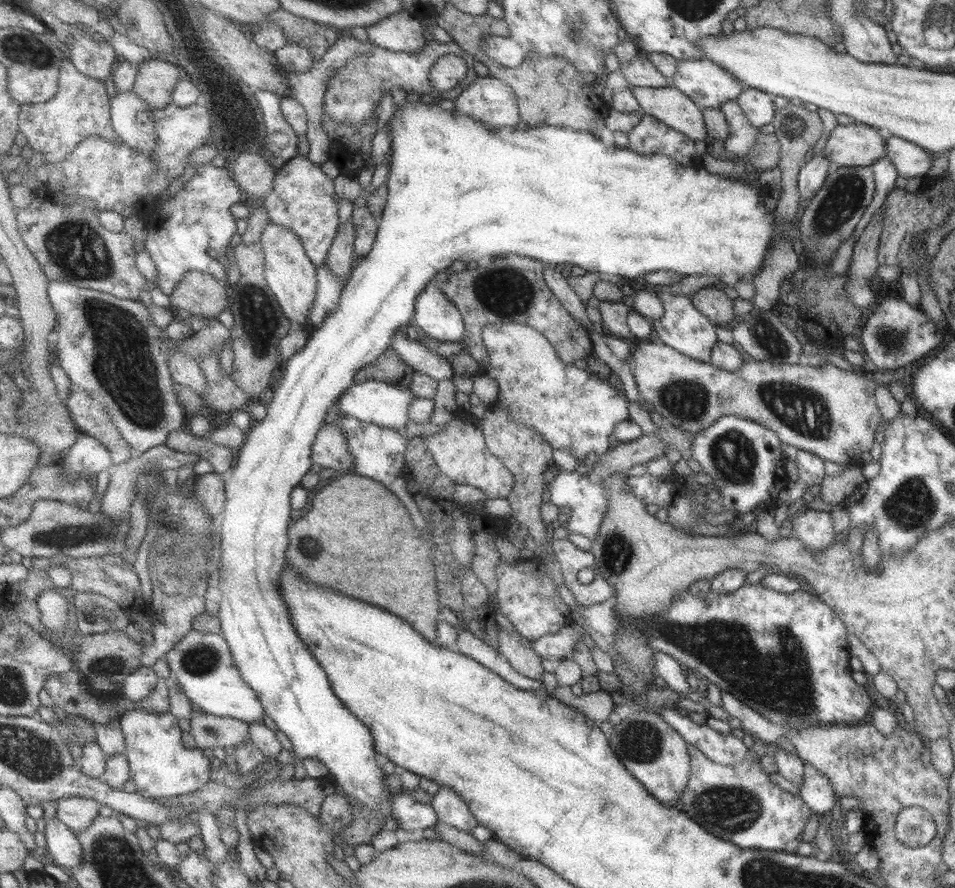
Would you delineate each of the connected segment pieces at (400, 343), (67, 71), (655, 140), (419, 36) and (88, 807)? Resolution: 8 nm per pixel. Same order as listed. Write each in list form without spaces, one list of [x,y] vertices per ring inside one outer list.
[[[399,330],[392,343],[399,356],[416,371],[425,373],[436,381],[451,380],[455,376],[449,358],[427,348],[422,341],[409,339],[404,330]]]
[[[69,52],[63,59],[60,89],[56,97],[44,103],[23,103],[20,131],[27,137],[31,149],[43,154],[45,164],[63,163],[81,141],[93,135],[102,136],[117,145],[123,144],[112,123],[112,99],[105,84],[77,70]]]
[[[641,115],[639,122],[627,133],[629,151],[639,155],[663,154],[675,163],[694,167],[698,163],[694,140],[665,126],[656,118]]]
[[[405,10],[368,26],[367,30],[376,45],[397,52],[415,53],[429,42],[419,18]]]
[[[64,798],[57,802],[55,816],[79,835],[96,821],[102,805],[92,798]]]

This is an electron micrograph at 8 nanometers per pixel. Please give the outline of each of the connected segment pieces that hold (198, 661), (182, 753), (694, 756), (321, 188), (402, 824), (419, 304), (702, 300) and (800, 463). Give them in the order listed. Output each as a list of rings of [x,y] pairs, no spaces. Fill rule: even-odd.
[[[192,630],[166,655],[166,660],[171,675],[184,686],[195,707],[203,712],[248,723],[265,721],[267,711],[260,696],[241,677],[232,648],[223,634]]]
[[[133,708],[119,716],[124,735],[126,736],[126,755],[130,762],[130,772],[136,786],[137,793],[147,798],[173,798],[186,800],[192,792],[203,788],[213,779],[215,773],[211,771],[209,759],[204,756],[205,751],[199,747],[187,748],[183,742],[183,730],[179,719],[171,712],[163,714],[147,712],[144,709]]]
[[[688,744],[688,755],[689,779],[678,801],[679,808],[693,822],[741,849],[795,853],[811,812],[798,794],[791,794],[773,784],[772,777],[760,767],[759,749],[748,750],[748,758],[733,767],[711,762],[692,744]]]
[[[298,155],[285,162],[277,170],[273,191],[264,199],[271,223],[288,227],[293,233],[301,236],[305,250],[319,269],[325,265],[333,243],[339,234],[340,199],[335,192],[335,182],[307,156]]]
[[[403,789],[392,798],[392,818],[398,824],[398,828],[407,833],[415,830],[433,828],[439,822],[437,811],[432,803],[417,802],[413,795]]]
[[[433,281],[416,302],[416,328],[437,340],[459,342],[466,335],[462,312],[441,290],[440,282]]]
[[[706,287],[695,292],[690,298],[691,304],[704,314],[714,325],[724,326],[729,320],[738,317],[733,312],[733,301],[727,298],[721,287]]]
[[[799,450],[794,461],[798,467],[798,479],[787,484],[785,490],[778,494],[777,506],[781,506],[783,502],[787,505],[795,502],[805,490],[816,490],[826,475],[824,461],[814,454]]]

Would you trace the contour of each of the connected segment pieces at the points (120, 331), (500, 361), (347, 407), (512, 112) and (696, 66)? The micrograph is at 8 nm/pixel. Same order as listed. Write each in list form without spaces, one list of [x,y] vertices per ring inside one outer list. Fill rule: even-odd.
[[[50,281],[48,294],[58,316],[54,333],[56,362],[64,369],[72,385],[85,389],[106,408],[123,439],[137,454],[147,452],[154,446],[166,445],[171,432],[186,427],[189,416],[177,394],[176,382],[169,366],[170,352],[182,350],[200,363],[212,354],[222,360],[224,346],[232,342],[232,329],[225,328],[220,321],[215,320],[182,339],[173,339],[165,334],[163,327],[157,326],[152,311],[141,302],[80,288],[69,281]]]
[[[495,323],[484,328],[484,343],[488,349],[489,362],[479,364],[474,376],[493,378],[498,383],[499,393],[496,404],[509,406],[510,417],[522,422],[543,436],[555,450],[567,450],[578,458],[590,453],[603,455],[609,447],[609,435],[615,433],[615,426],[628,418],[627,399],[620,388],[619,377],[611,373],[607,377],[592,376],[581,368],[567,364],[557,354],[552,342],[532,326],[521,323]]]
[[[372,379],[363,384],[355,383],[349,390],[344,392],[337,405],[342,416],[357,417],[363,422],[399,429],[401,432],[405,432],[405,426],[407,426],[407,422],[410,420],[409,409],[415,397],[410,389]]]
[[[490,75],[477,77],[455,101],[454,110],[471,115],[492,129],[516,128],[521,120],[520,102],[514,88]]]
[[[677,61],[677,70],[671,78],[673,87],[680,90],[700,108],[720,108],[720,104],[735,100],[743,84],[715,61]]]

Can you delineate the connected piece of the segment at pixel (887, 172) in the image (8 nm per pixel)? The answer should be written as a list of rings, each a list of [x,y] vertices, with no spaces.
[[[886,157],[879,158],[870,165],[870,168],[874,177],[873,199],[853,230],[854,241],[863,233],[873,214],[877,213],[877,210],[885,202],[887,194],[895,187],[895,179],[898,176],[895,167]]]

